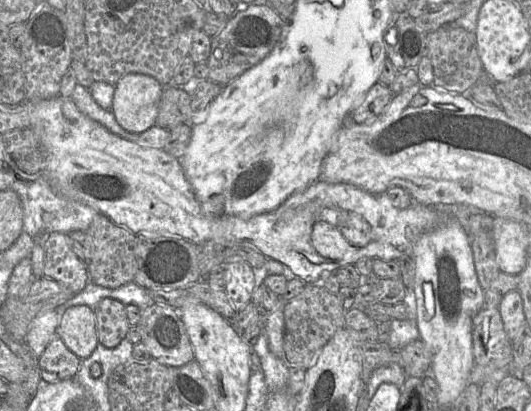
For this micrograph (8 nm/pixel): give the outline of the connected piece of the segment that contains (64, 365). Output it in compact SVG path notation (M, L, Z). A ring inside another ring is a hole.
M56 332L39 357L41 379L48 383L74 379L79 371L81 361L81 358L66 346Z

